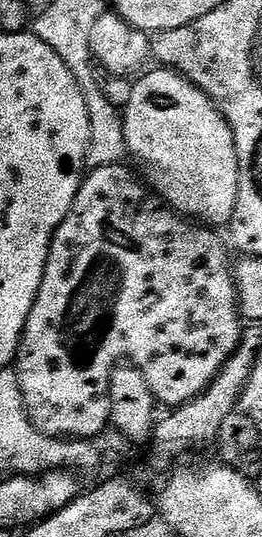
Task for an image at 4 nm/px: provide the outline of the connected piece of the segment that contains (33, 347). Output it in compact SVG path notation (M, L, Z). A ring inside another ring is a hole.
M125 164L109 165L91 169L83 176L82 185L78 188L78 194L72 203L72 211L68 211L64 223L60 223L60 227L54 232L48 251L48 263L44 267L44 279L40 283L36 303L32 303L32 315L28 315L28 323L18 344L16 372L24 395L24 407L30 412L34 425L50 437L95 439L94 437L100 436L108 429L110 376L123 362L127 361L137 367L144 375L144 379L148 379L148 387L152 387L155 402L162 404L163 401L166 407L177 407L196 399L196 395L200 395L211 385L216 375L230 362L230 357L238 350L238 344L242 341L244 318L238 307L238 287L234 283L232 261L230 265L231 250L227 242L222 242L214 234L217 232L213 228L203 227L159 203L152 196L151 190L141 180L138 182L133 171L126 168Z

